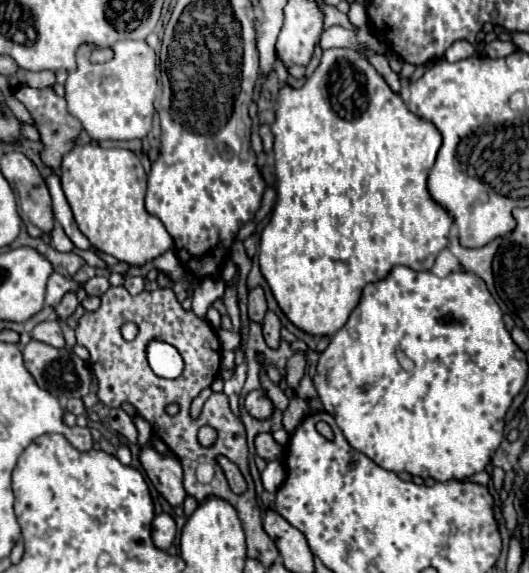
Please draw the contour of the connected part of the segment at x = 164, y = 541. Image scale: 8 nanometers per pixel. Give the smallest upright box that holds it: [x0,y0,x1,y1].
[152,514,176,550]

